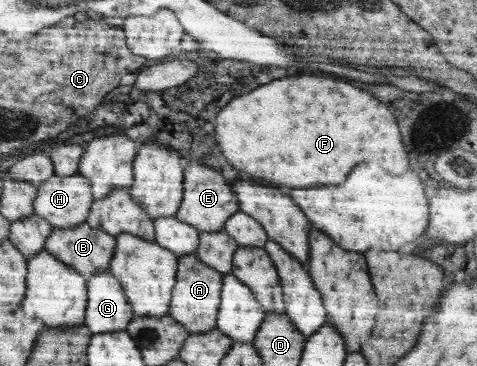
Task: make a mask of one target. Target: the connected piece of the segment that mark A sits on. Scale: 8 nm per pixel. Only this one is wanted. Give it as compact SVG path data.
M196 253L178 257L178 281L171 298L170 315L176 323L183 324L190 335L206 333L218 326L219 307L222 305L223 276L204 264Z

